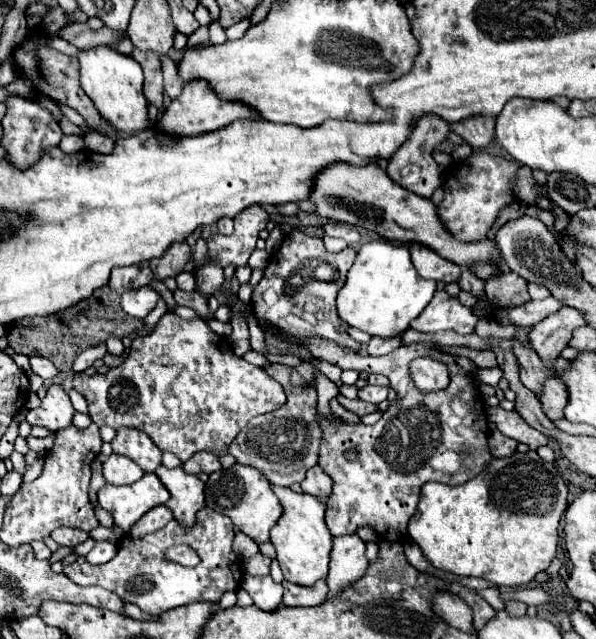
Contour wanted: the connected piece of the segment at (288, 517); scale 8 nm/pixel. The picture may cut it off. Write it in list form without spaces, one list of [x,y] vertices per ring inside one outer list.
[[[271,485],[273,493],[279,497],[283,513],[277,525],[271,529],[271,543],[277,551],[279,567],[287,581],[297,585],[313,585],[315,581],[323,579],[329,569],[329,553],[333,547],[333,535],[325,525],[325,507],[319,503],[317,497],[295,493],[289,487]]]

